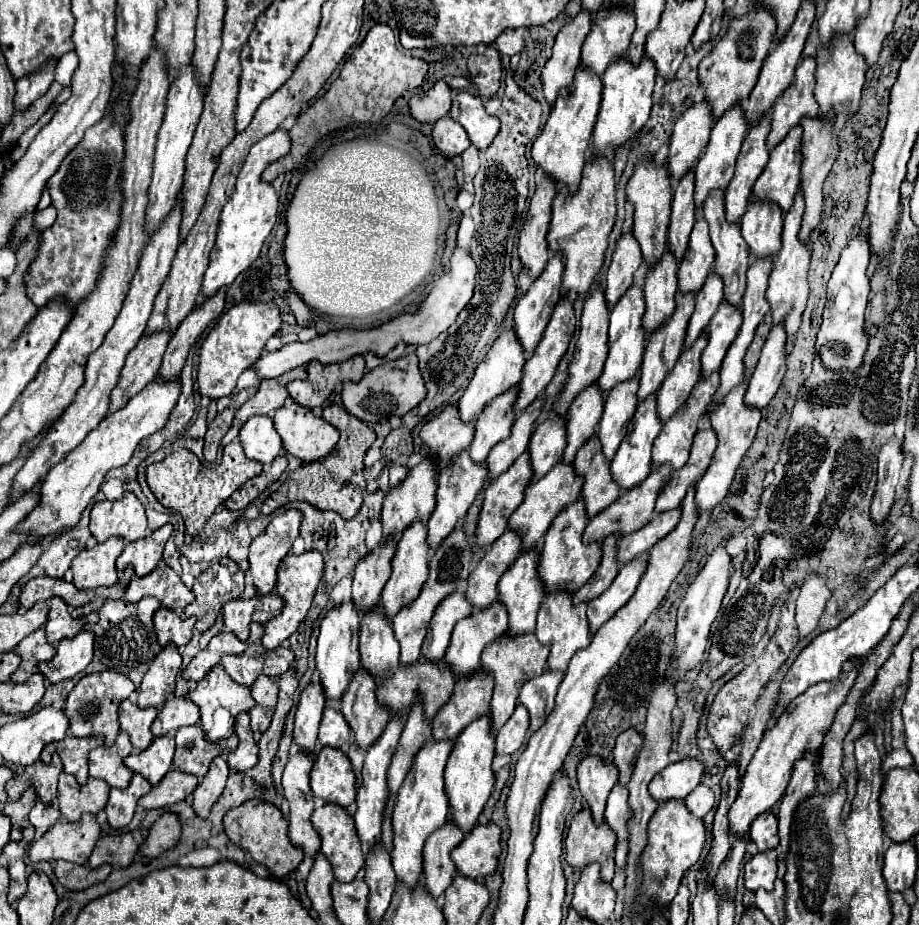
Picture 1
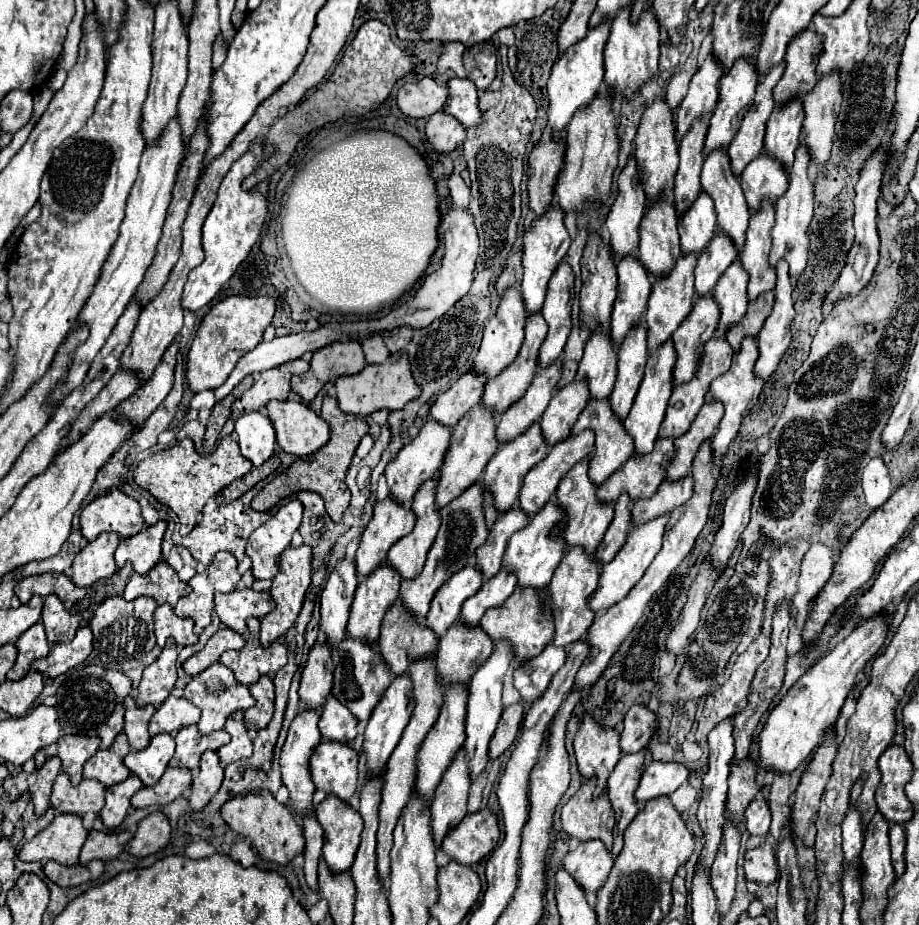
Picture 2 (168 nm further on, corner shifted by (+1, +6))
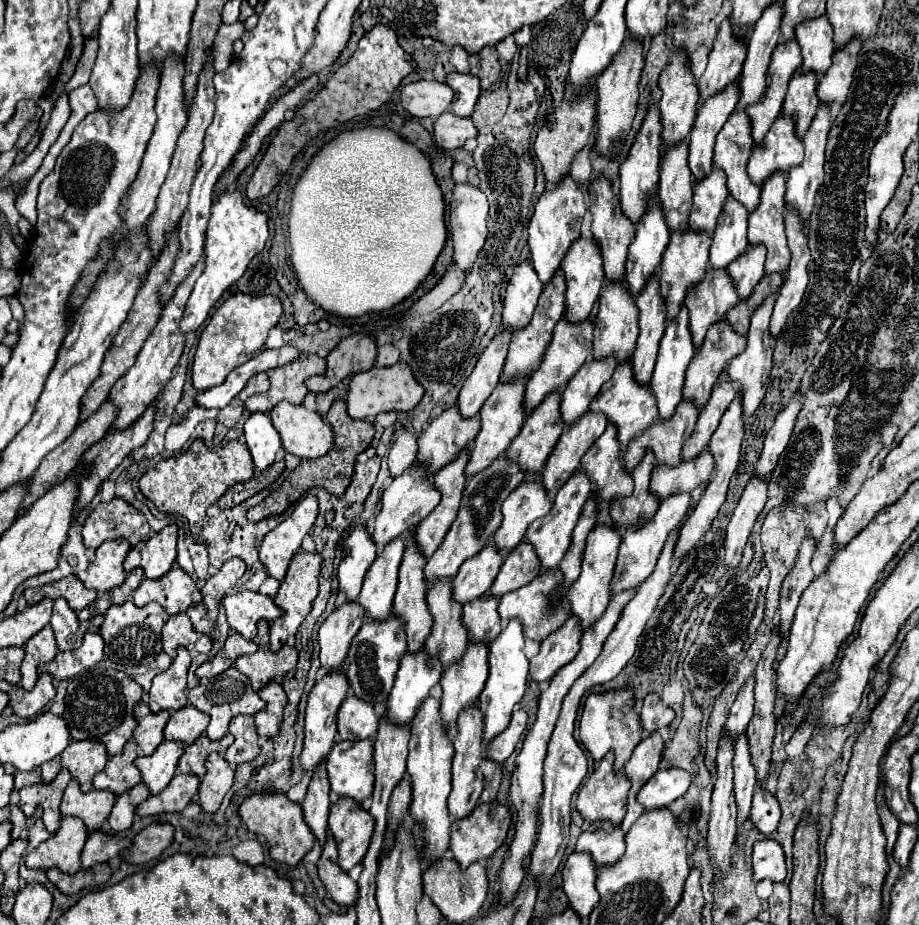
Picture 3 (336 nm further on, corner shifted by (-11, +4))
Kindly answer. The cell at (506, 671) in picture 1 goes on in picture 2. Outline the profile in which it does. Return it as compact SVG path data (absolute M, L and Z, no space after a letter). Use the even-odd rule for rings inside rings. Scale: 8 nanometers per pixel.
M517 587L511 599L503 603L503 607L491 607L491 611L483 615L481 627L491 639L507 639L521 661L531 659L539 655L553 639L555 625L551 623L551 619L547 619L547 615L543 615L543 611L539 611L539 603L543 603L543 599L547 599L547 589L535 591L533 587Z

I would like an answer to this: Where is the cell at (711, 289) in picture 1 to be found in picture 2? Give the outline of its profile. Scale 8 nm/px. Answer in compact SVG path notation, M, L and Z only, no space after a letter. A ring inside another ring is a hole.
M715 231L715 239L711 239L711 243L707 245L707 251L703 251L703 255L699 255L699 261L695 267L697 295L711 293L717 279L721 277L721 273L737 259L737 255L739 255L739 251L735 251L735 245L731 243L731 239L727 239L727 235L719 235L719 231Z

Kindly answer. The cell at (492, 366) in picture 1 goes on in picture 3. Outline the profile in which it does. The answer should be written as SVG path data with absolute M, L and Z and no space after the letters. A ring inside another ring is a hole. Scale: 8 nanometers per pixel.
M531 263L517 265L503 299L503 329L525 329L533 317L541 293L543 285L539 285L539 279L535 277L535 269L531 269Z

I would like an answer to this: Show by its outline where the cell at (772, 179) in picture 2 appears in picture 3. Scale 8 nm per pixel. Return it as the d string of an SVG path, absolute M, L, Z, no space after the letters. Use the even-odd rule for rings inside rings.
M779 115L779 121L771 127L771 133L767 133L767 141L753 149L747 163L747 173L757 187L763 187L773 173L787 173L791 167L801 165L801 161L803 143L795 137L793 121Z

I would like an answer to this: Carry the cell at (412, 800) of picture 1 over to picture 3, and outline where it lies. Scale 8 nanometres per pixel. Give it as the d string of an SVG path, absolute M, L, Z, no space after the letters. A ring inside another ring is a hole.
M469 645L463 661L455 669L441 675L441 717L447 733L455 733L457 717L467 707L475 705L487 681L487 649L483 645Z

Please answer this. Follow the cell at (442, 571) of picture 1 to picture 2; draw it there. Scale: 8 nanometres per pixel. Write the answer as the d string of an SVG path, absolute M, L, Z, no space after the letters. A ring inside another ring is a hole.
M477 481L475 485L467 487L467 491L463 495L459 495L459 499L453 499L453 503L447 503L447 507L441 509L441 529L435 537L433 547L429 549L423 571L415 579L403 579L401 581L401 589L399 589L401 601L405 603L405 607L413 613L413 617L419 623L425 621L435 591L453 573L457 573L465 565L475 563L475 549L479 545L483 545L483 541L487 539L487 533L489 533L489 529L487 529L485 515L483 515L483 483Z

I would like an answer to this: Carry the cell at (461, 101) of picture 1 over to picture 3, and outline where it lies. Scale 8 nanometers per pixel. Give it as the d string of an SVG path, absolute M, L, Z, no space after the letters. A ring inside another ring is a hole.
M451 73L447 77L447 85L453 89L453 93L457 93L453 103L451 103L451 111L459 117L471 117L471 113L475 109L475 103L481 95L479 77Z

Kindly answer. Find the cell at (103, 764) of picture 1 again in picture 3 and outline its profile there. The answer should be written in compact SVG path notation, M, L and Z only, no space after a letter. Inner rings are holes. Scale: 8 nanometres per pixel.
M129 739L125 743L123 753L109 757L105 769L95 775L93 787L95 789L109 789L117 795L117 793L123 793L123 791L135 787L137 783L141 783L141 773L133 765L137 755L139 755L137 745L133 739Z

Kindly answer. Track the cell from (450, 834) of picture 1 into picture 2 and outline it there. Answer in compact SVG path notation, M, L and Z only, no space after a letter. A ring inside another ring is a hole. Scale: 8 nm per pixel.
M461 749L449 763L431 803L431 829L437 847L441 845L443 837L467 815L469 785L471 777L467 775L467 759Z

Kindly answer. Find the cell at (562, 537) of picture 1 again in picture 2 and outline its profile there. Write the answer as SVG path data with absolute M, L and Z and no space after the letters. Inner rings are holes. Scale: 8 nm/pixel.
M589 457L581 459L571 471L567 471L567 475L561 479L559 487L557 487L557 503L565 509L567 513L567 527L561 531L563 539L567 541L569 547L573 545L581 545L587 553L595 553L599 541L603 539L603 531L607 531L611 519L613 519L613 505L611 507L603 507L603 503L599 503L597 495L595 495L595 483L591 483L589 475Z

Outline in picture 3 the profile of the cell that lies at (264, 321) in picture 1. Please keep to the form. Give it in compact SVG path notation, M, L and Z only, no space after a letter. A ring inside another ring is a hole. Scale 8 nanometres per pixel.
M237 293L229 297L213 313L213 317L209 319L207 327L199 337L199 345L191 367L193 387L197 391L207 391L215 385L221 385L235 367L247 363L251 357L255 357L255 353L261 351L261 347L265 347L267 333L271 327L279 323L281 315L283 315L283 305L275 295L253 297L253 295Z

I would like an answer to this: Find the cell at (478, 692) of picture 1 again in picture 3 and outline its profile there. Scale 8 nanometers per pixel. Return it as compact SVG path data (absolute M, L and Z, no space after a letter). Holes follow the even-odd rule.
M479 597L463 607L461 623L469 631L469 639L473 643L485 643L489 645L501 631L501 621L497 615L497 603L495 597Z

